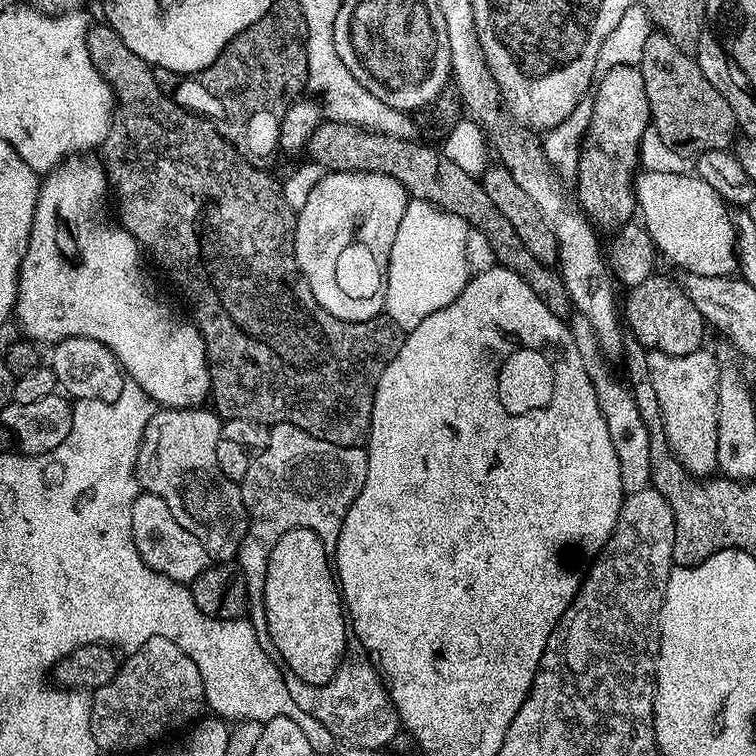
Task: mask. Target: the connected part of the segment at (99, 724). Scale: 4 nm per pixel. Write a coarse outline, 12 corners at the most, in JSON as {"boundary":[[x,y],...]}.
{"boundary":[[155,636],[90,698],[103,753],[144,748],[206,708],[202,674]]}

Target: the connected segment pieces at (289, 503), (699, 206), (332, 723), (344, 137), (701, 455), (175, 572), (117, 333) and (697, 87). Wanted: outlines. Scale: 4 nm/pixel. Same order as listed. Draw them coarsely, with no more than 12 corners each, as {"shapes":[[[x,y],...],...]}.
{"shapes":[[[273,424],[240,481],[249,621],[295,528],[334,546],[366,482],[363,447]],[[641,171],[639,219],[681,273],[732,276],[729,205],[695,174]],[[365,648],[332,688],[292,680],[298,710],[354,748],[388,748],[402,725]],[[322,122],[328,172],[381,172],[486,234],[550,314],[574,312],[559,271],[522,246],[459,159],[416,138]],[[707,350],[649,351],[664,433],[691,476],[717,471],[718,378]],[[141,491],[134,546],[146,566],[188,586],[210,567],[208,551]],[[103,167],[43,177],[14,320],[90,338],[157,405],[212,391],[204,339],[144,285]],[[679,43],[642,46],[651,127],[692,154],[731,149],[730,102]]]}

